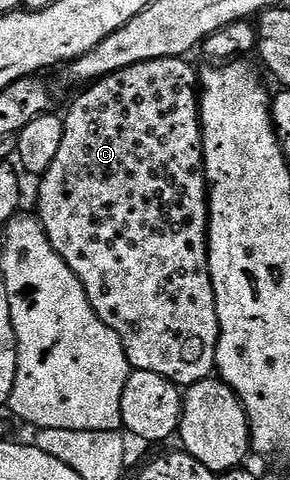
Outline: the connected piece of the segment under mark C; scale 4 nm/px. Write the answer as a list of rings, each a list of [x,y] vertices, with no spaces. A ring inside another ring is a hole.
[[[186,57],[158,58],[141,64],[133,64],[124,70],[113,72],[109,76],[98,79],[86,87],[87,90],[71,107],[63,118],[63,135],[61,149],[57,152],[53,164],[38,179],[39,211],[37,217],[43,230],[49,236],[49,244],[69,264],[69,268],[81,280],[85,292],[89,296],[89,304],[93,304],[93,312],[121,340],[132,367],[145,372],[157,372],[157,376],[165,376],[180,388],[197,384],[201,380],[212,377],[216,373],[215,357],[219,343],[219,321],[217,320],[217,300],[213,292],[213,280],[209,272],[209,256],[207,255],[207,172],[203,168],[203,125],[199,119],[199,93],[201,78],[193,67],[187,63]]]

